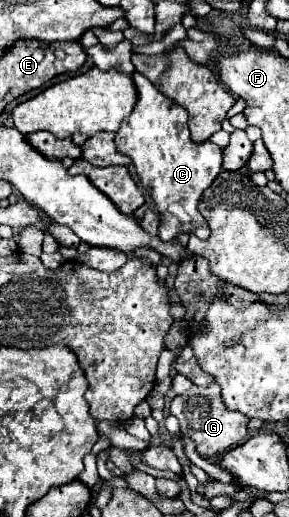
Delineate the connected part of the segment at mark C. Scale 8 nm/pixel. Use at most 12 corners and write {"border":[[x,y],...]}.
{"border":[[144,74],[116,132],[160,212],[158,238],[208,238],[198,200],[222,148]]}

